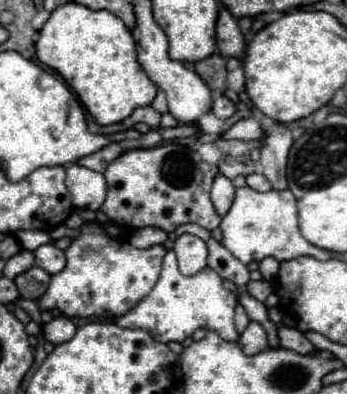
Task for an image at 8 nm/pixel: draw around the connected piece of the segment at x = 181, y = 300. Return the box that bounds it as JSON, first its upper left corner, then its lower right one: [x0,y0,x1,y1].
[112,251,238,343]

